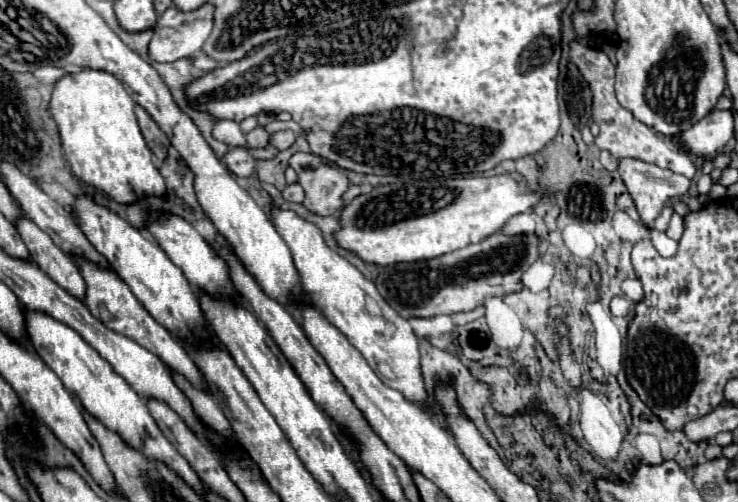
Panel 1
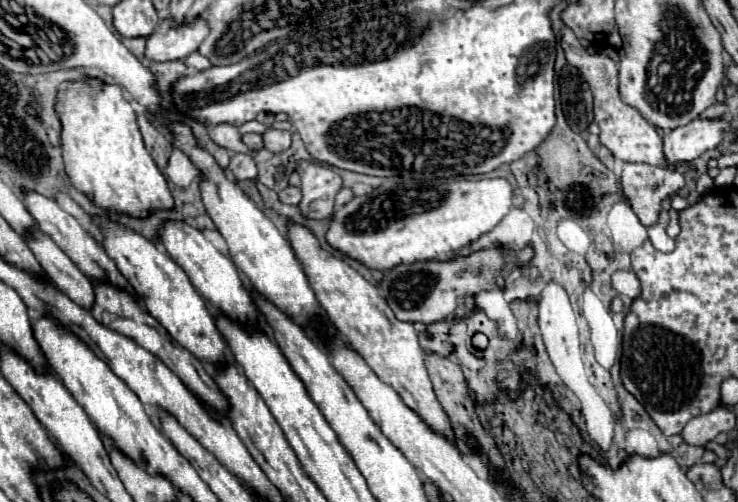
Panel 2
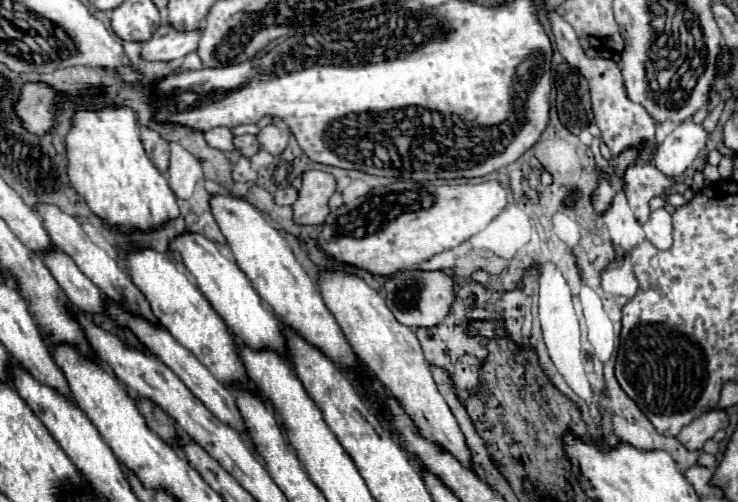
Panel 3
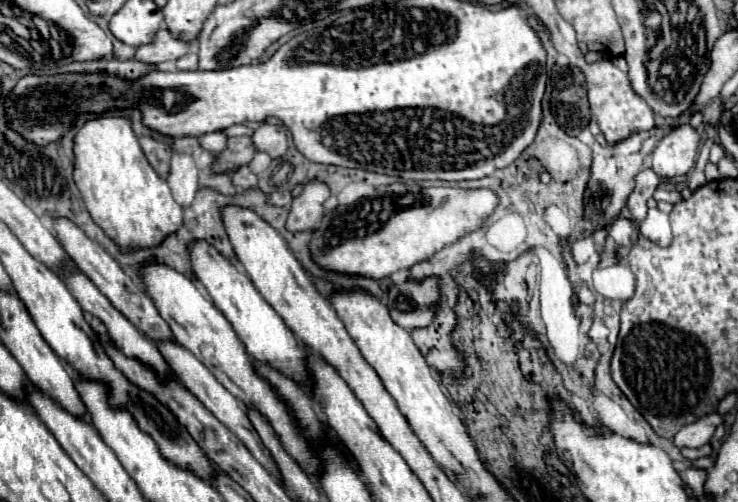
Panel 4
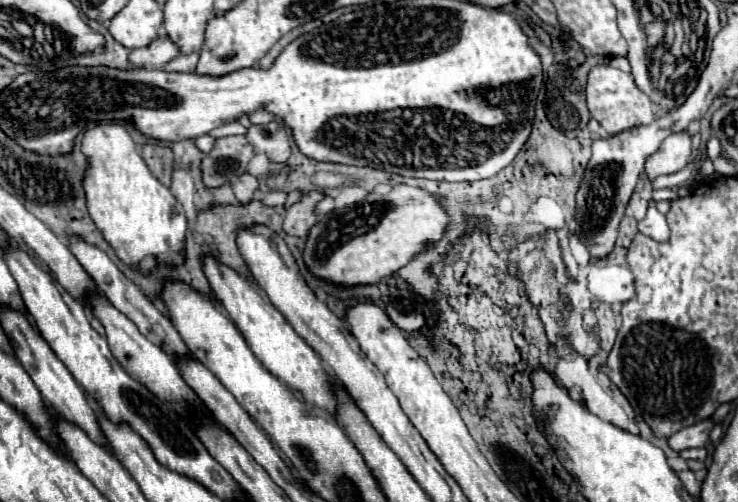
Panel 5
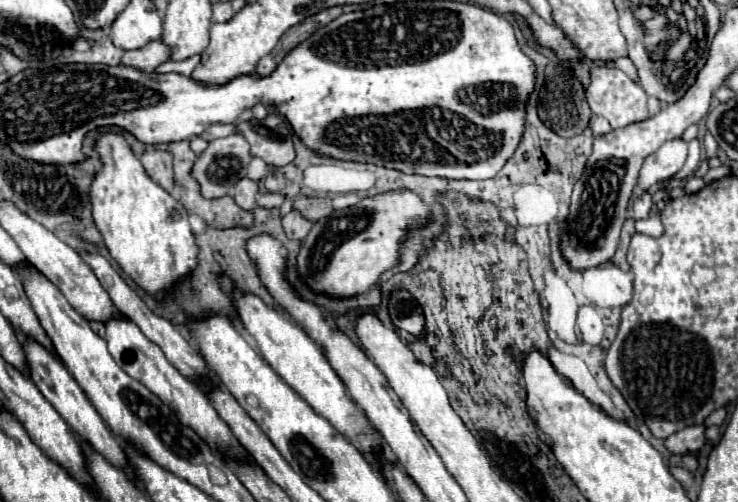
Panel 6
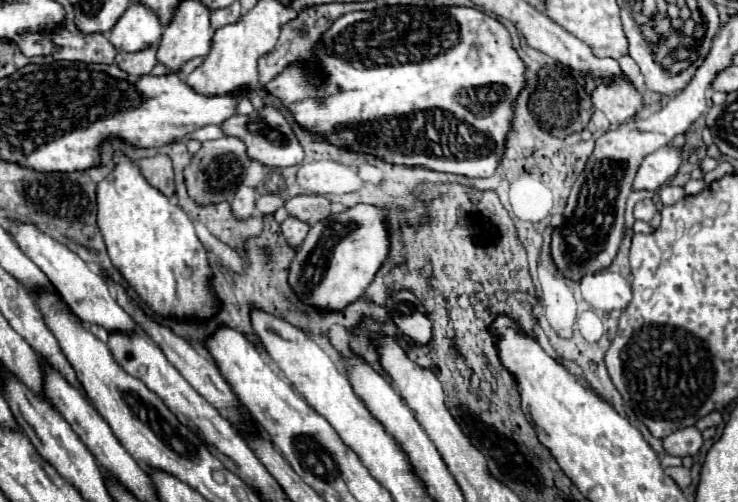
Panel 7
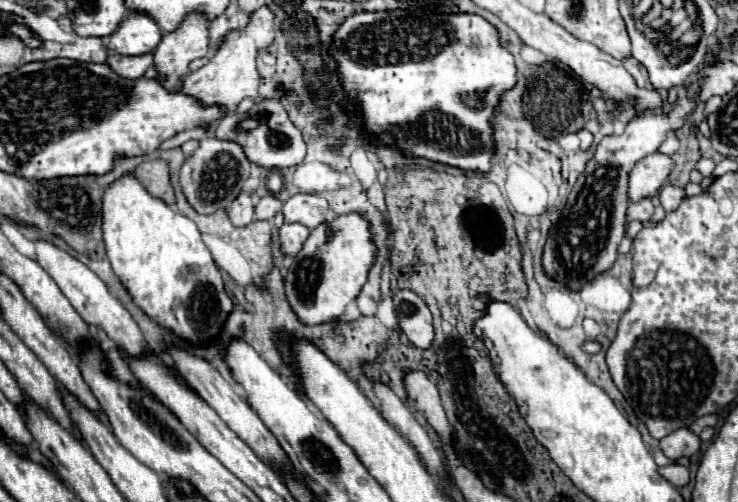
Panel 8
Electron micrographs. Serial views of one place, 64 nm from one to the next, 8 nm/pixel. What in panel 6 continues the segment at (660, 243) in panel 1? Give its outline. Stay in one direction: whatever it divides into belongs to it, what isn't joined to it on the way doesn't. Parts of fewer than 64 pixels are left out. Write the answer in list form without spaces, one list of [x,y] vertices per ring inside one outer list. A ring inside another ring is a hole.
[[[652,210],[648,218],[644,220],[636,220],[636,232],[640,234],[648,234],[648,236],[662,236],[664,234],[664,226],[662,226],[662,218],[660,218],[660,212]]]

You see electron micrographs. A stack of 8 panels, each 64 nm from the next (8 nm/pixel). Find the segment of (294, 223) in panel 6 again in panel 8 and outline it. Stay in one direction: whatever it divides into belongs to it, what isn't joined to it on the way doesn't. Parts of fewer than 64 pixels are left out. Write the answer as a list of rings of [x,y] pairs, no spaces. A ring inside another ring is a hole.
[[[284,222],[280,228],[280,242],[282,242],[282,250],[288,256],[296,256],[302,250],[302,244],[306,242],[310,230],[302,224],[288,224]]]

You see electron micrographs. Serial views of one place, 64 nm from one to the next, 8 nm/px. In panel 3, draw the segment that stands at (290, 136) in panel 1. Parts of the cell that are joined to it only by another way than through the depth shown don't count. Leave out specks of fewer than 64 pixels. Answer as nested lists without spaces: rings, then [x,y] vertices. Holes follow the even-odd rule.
[[[274,124],[262,128],[260,134],[258,134],[258,142],[260,142],[262,150],[266,150],[266,152],[270,152],[274,156],[284,152],[284,148],[288,146],[288,138],[290,138],[290,134],[286,130],[280,130]]]

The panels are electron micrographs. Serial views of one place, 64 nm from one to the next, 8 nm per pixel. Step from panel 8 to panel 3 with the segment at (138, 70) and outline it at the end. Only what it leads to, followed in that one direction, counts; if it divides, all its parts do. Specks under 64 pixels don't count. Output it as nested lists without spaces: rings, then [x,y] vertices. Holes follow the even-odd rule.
[[[162,24],[154,32],[154,36],[148,42],[144,42],[142,58],[144,60],[164,60],[164,62],[180,60],[198,48],[200,36],[202,36],[202,30],[180,32],[170,24]]]

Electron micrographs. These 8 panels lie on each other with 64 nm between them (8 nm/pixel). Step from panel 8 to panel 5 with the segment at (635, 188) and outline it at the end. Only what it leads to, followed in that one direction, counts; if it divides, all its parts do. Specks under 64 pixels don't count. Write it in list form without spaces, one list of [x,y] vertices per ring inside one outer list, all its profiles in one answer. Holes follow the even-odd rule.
[[[676,132],[668,136],[660,150],[656,150],[646,160],[646,174],[648,178],[656,178],[660,174],[674,174],[686,168],[692,162],[692,136],[684,132]]]

